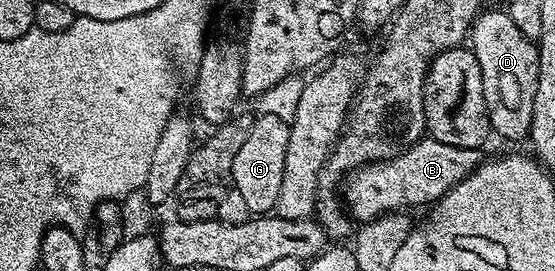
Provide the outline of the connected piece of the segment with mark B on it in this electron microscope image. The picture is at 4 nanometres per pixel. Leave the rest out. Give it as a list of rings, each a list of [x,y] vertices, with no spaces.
[[[425,136],[392,157],[372,161],[349,172],[342,185],[343,204],[347,212],[360,223],[373,221],[389,211],[411,210],[411,205],[431,206],[482,164],[480,155],[480,149],[450,147]]]

